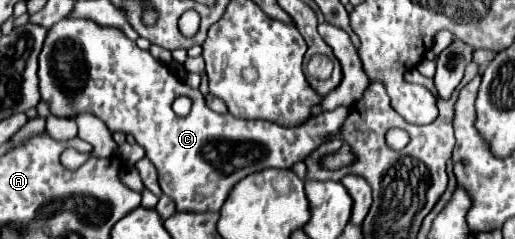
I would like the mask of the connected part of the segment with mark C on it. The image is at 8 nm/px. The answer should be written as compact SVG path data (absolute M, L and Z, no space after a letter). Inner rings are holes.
M82 18L60 20L48 30L44 48L40 52L38 78L42 100L50 104L52 114L74 118L80 112L92 112L112 132L120 130L132 134L134 140L146 150L150 162L156 166L160 188L176 202L178 212L218 212L230 188L238 180L264 168L290 168L294 162L304 160L324 142L328 134L336 132L348 116L348 108L338 106L332 112L312 116L302 126L282 128L268 120L242 120L230 114L218 114L204 104L200 90L182 84L162 62L152 58L150 52L140 50L124 32L118 32L118 28L102 28L100 24ZM180 94L186 94L192 100L192 110L184 118L172 110L172 102Z

